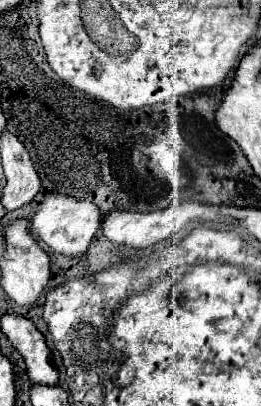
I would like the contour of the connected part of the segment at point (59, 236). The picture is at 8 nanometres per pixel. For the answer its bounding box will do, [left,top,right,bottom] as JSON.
[31,192,101,258]

